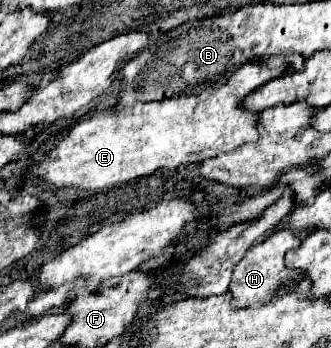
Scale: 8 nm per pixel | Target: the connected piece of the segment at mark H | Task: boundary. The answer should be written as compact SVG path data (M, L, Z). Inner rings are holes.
M276 230L266 240L254 244L252 248L248 248L248 252L240 260L240 264L234 268L232 282L230 282L230 292L232 292L234 300L236 300L236 306L244 308L244 306L264 304L264 302L268 302L268 300L272 300L276 296L276 292L282 288L282 284L286 280L298 282L304 276L304 272L296 272L296 270L288 268L286 260L284 260L286 254L292 248L298 248L298 246L300 246L300 238L294 232Z

